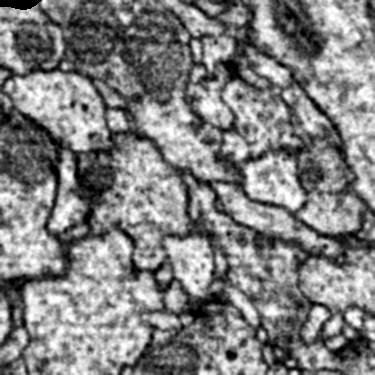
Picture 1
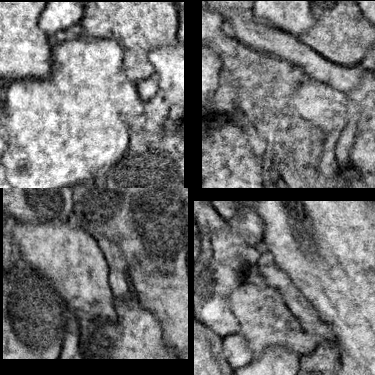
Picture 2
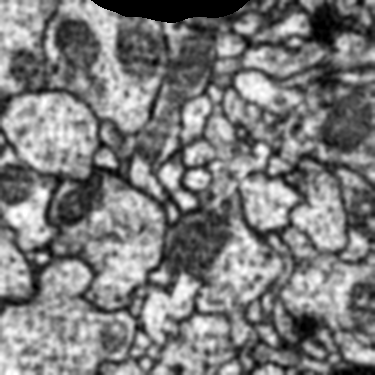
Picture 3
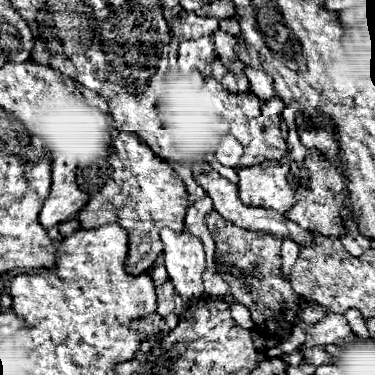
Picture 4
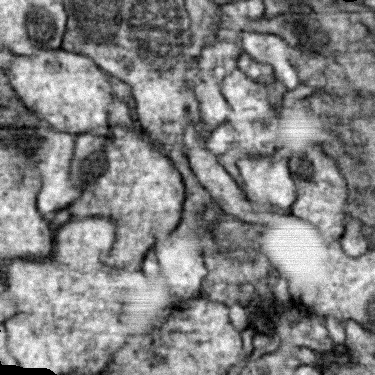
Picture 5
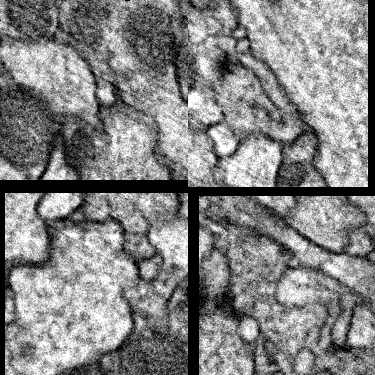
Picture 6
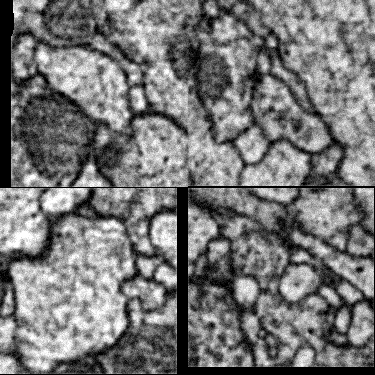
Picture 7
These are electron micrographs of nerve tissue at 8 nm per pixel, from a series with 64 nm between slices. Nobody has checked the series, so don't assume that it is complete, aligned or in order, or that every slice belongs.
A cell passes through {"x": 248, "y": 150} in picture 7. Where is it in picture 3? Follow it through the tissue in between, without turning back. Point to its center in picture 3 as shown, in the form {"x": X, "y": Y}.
{"x": 196, "y": 179}

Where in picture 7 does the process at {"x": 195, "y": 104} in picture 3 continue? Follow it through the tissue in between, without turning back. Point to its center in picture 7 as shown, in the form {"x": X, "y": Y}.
{"x": 226, "y": 30}

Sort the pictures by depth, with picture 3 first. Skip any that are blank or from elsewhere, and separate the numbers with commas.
3, 5, 4, 1, 2, 6, 7

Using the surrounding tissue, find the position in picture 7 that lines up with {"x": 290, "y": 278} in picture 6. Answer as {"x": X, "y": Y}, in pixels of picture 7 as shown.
{"x": 293, "y": 273}

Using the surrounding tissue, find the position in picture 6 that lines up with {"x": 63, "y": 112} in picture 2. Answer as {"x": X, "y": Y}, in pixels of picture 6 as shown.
{"x": 66, "y": 295}

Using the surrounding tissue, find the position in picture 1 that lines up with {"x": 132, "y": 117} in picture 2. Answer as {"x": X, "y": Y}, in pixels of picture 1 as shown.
{"x": 151, "y": 304}

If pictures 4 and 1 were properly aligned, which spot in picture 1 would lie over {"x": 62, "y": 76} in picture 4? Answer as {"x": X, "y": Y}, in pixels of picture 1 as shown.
{"x": 88, "y": 84}

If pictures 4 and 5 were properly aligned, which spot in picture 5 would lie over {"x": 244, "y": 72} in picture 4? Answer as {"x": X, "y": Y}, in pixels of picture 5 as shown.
{"x": 270, "y": 64}

